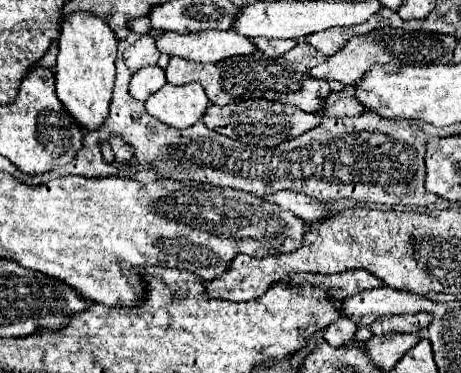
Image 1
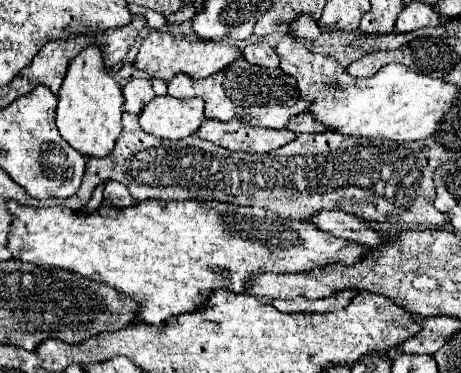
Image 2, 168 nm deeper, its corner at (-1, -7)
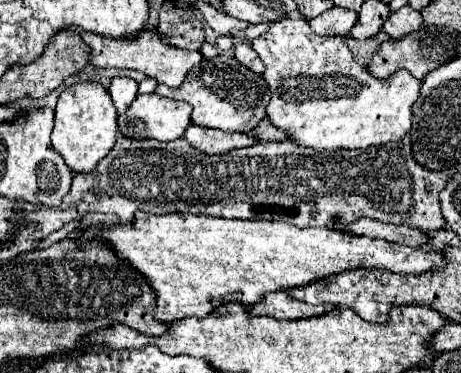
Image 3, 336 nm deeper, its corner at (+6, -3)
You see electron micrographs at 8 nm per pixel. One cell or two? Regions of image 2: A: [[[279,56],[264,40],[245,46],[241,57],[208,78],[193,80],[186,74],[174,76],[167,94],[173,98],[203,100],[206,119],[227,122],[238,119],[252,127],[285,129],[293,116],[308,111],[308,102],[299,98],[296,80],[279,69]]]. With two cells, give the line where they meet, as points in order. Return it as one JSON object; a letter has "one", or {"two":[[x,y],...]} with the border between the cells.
{"A":{"two":[[241,57],[256,65],[278,67]]}}

